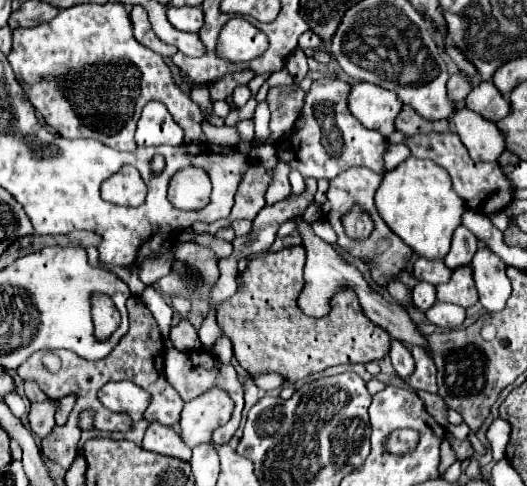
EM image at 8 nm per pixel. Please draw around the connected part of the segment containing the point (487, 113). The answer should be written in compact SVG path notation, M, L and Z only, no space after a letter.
M479 82L477 86L473 86L465 104L469 110L473 110L493 122L499 122L511 110L509 102L501 96L501 92L495 88L493 82Z

